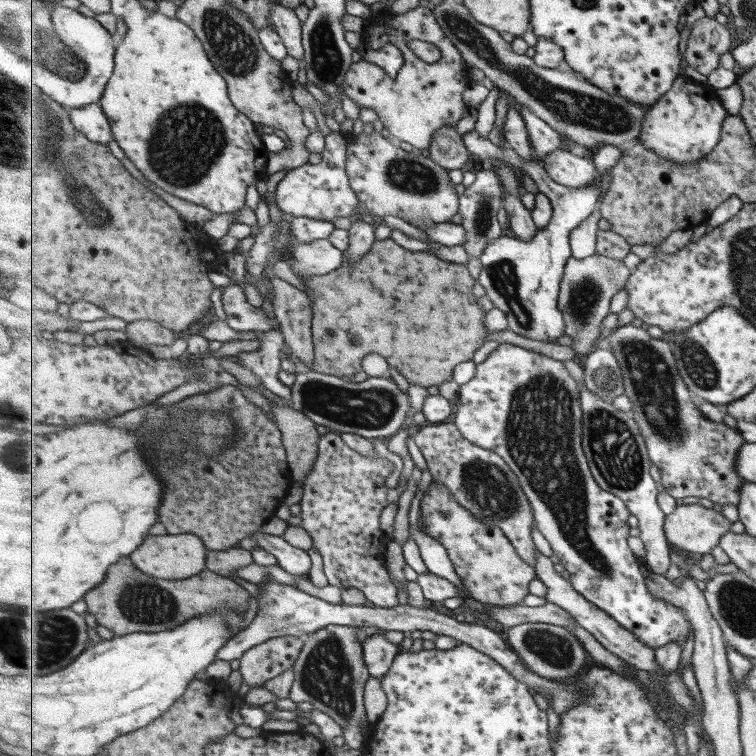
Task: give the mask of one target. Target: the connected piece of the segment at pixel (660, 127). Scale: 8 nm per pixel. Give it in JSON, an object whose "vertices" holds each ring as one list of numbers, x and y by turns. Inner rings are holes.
{"vertices":[[680,76,667,94,657,103,649,105,644,117,643,132,638,140,645,144,645,148,655,150,665,160,669,158,677,164,699,162,707,158,721,142,724,123,729,116,718,90,689,82]]}

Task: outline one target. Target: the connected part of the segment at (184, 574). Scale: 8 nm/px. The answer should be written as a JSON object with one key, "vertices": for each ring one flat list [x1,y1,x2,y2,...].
{"vertices":[[197,534,149,535,130,557,139,570,165,580,191,578,207,569,208,548]]}

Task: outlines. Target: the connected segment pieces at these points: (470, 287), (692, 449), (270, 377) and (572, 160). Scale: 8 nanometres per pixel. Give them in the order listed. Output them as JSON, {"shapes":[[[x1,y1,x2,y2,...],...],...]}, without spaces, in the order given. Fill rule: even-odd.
{"shapes":[[[388,237,375,241,372,250,359,262,349,260,345,252,344,262,337,270,323,276,301,276,308,287,307,294,313,301,312,333,315,360,312,370,338,377,353,376,363,371,361,360,367,354,377,353,387,359,389,366,401,372,411,384,440,385,453,380,455,366,473,360,485,338,491,334,485,326,487,311,483,310,474,294,478,279,473,278,465,264,447,262,434,254,409,252]],[[632,324,615,329,615,332,609,335,609,340,623,372,624,395,633,402,632,412,635,414,635,422,641,428,649,460,658,469,660,482,665,491,673,498,681,498,685,501,708,498,712,503,720,506,735,504,738,508,743,486,748,482,738,472,738,457,745,446,745,438,736,428,727,426,727,421,713,422,695,406,695,402,691,399,693,392,677,368,673,344,663,339,651,338,643,326,637,327]],[[273,328,269,332,263,334,263,339,260,341,260,347,257,350,251,352,241,352,235,356,235,360,240,361,240,364,249,368,261,381,265,388,270,390,275,395,284,398,287,403,286,406,293,407,293,389,279,378,279,371,281,371,281,354,279,350,282,350,286,345,286,338,282,329]],[[559,149,541,158,547,174,566,187,585,187,595,183,599,170,592,159,584,158,579,152]]]}

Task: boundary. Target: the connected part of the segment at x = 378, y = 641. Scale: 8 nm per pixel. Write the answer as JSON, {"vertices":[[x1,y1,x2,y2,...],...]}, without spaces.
{"vertices":[[377,632,363,643,364,660,373,678,383,678,385,672,393,666,399,654,397,644,392,644,385,638,384,632]]}

